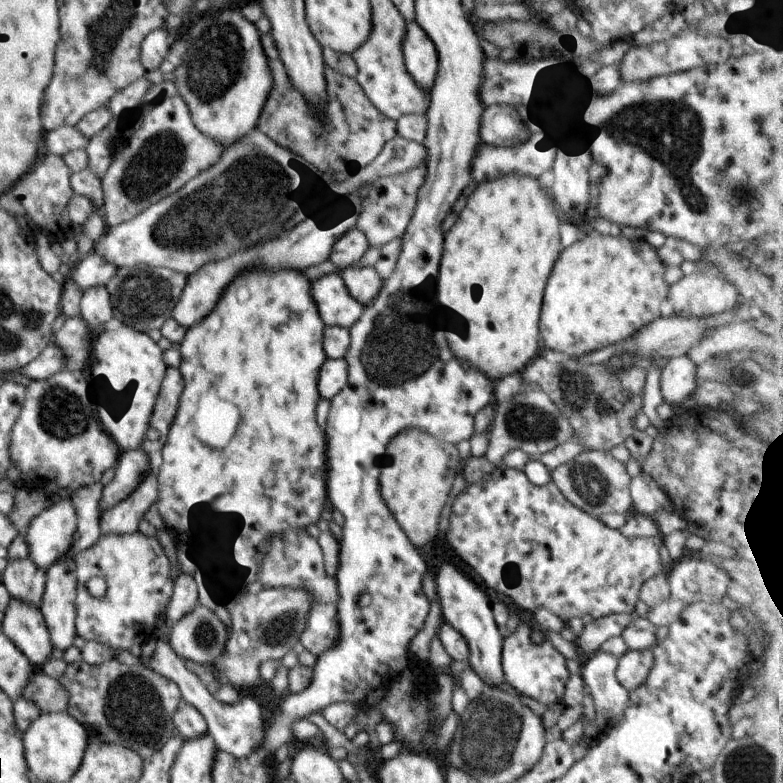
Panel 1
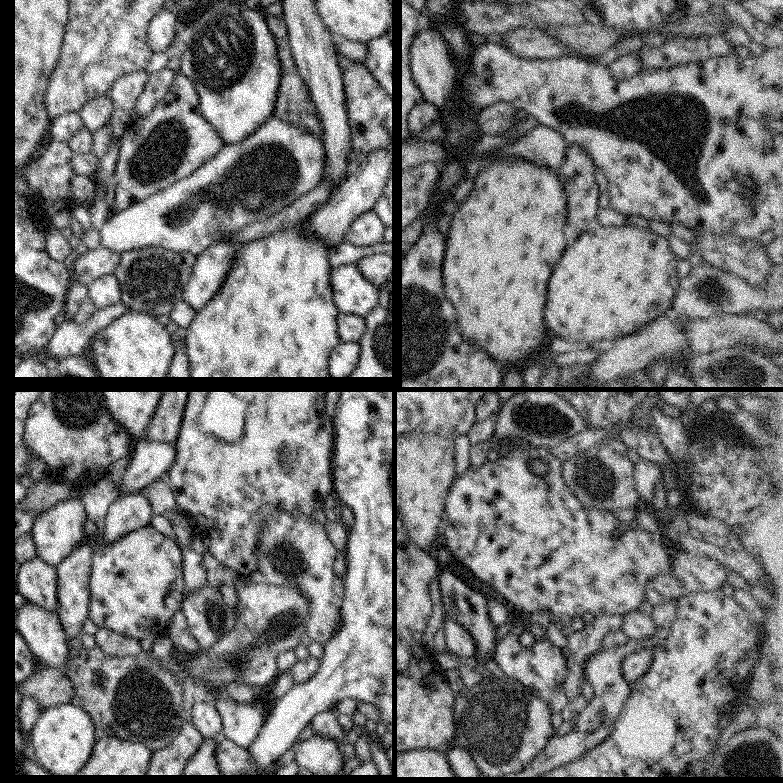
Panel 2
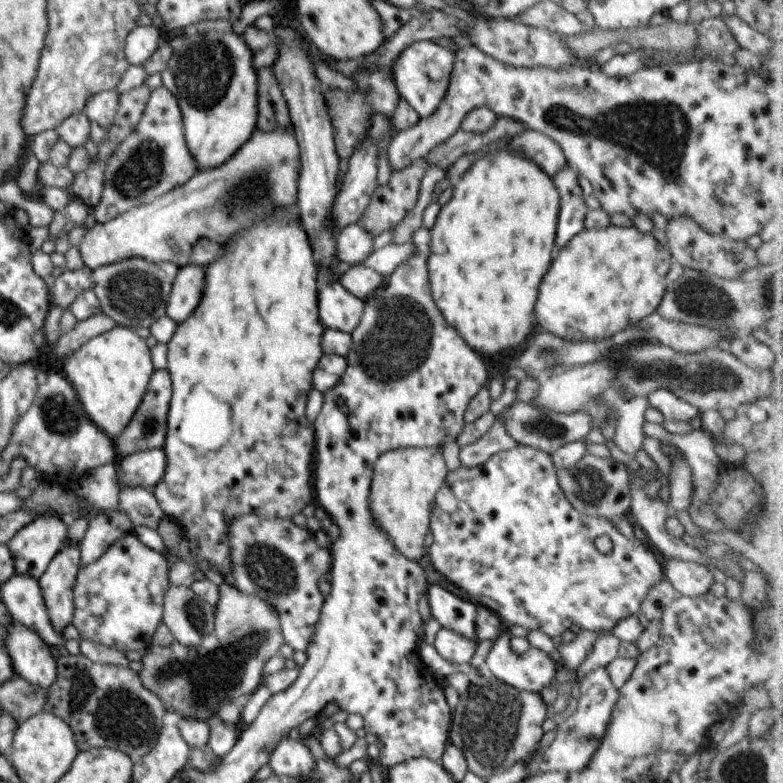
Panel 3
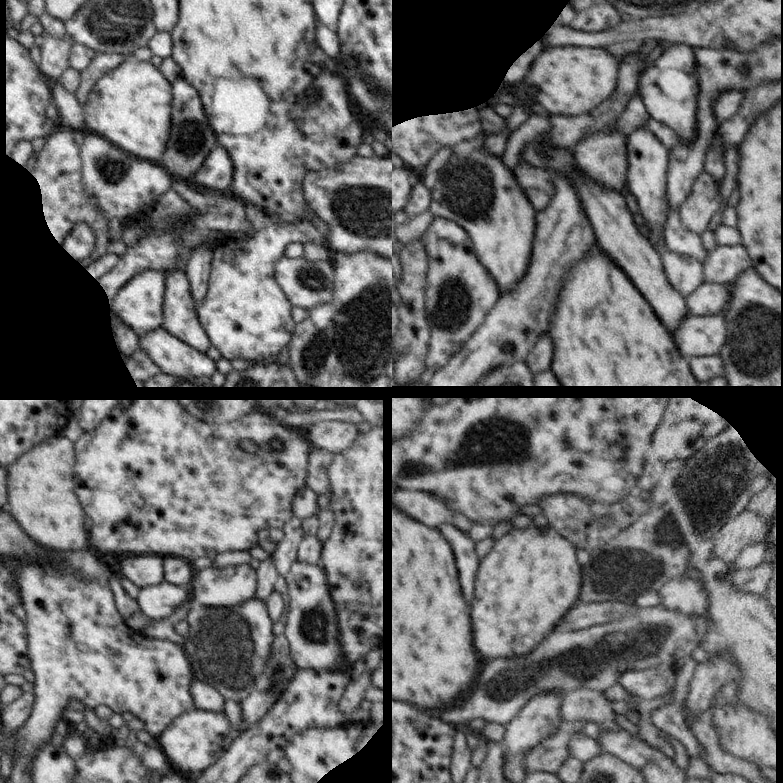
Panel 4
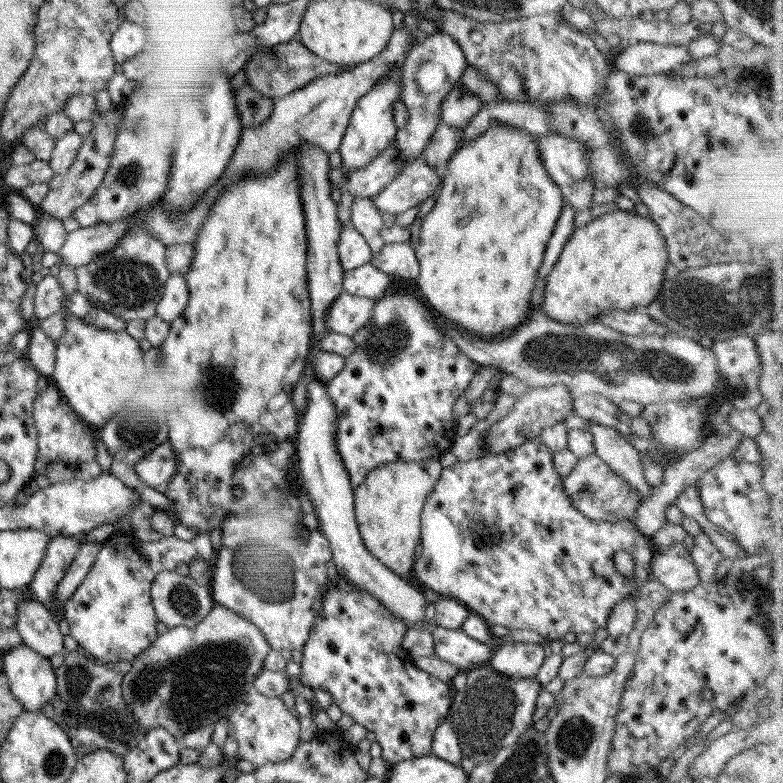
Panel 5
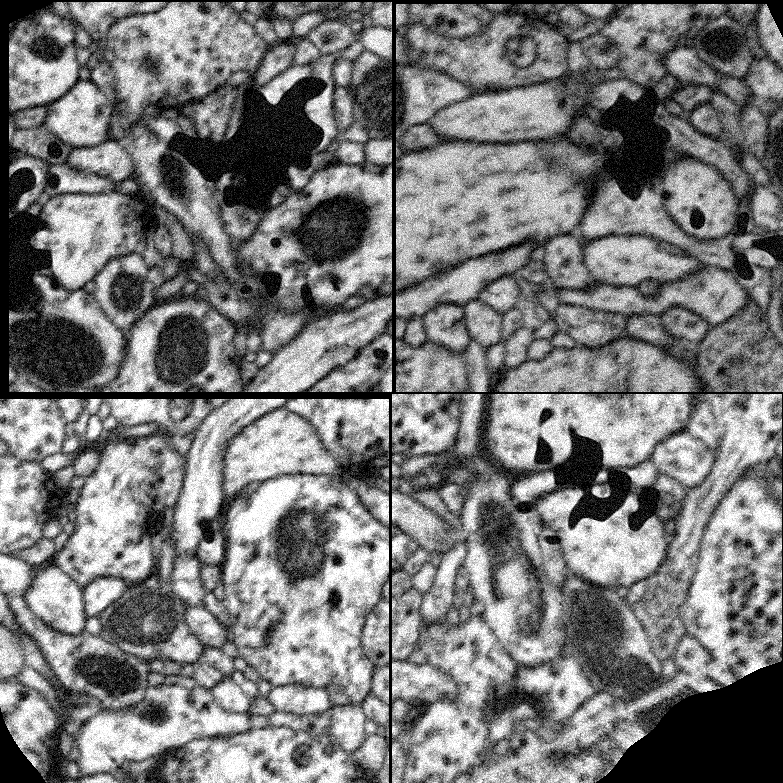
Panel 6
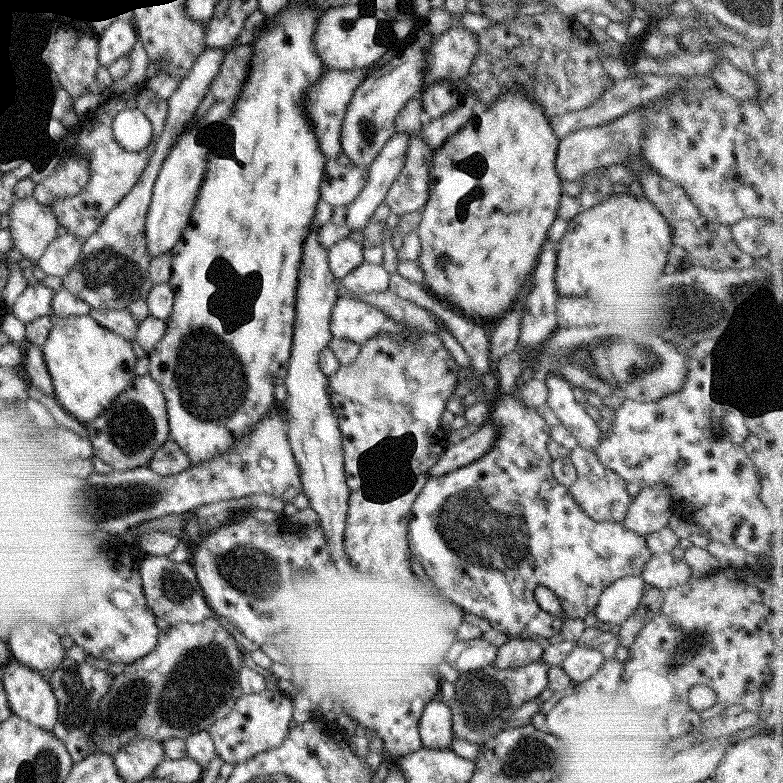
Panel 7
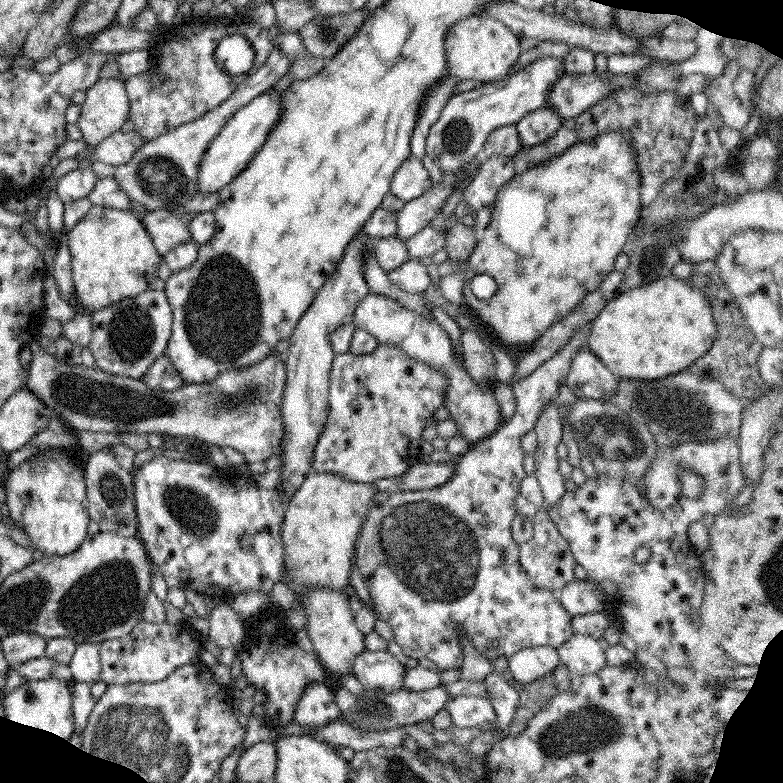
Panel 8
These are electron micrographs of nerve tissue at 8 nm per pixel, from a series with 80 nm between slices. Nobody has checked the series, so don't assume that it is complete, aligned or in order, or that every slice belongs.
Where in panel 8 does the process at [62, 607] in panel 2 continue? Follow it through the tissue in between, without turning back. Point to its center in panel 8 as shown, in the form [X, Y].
[23, 416]

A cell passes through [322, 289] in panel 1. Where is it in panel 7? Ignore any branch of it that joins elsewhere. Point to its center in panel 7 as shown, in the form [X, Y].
[355, 320]

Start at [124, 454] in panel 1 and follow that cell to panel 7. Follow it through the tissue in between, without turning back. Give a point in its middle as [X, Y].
[169, 460]

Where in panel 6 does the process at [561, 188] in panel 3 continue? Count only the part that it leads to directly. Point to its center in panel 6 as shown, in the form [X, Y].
[526, 491]

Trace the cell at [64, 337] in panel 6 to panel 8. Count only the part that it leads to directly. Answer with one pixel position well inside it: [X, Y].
[99, 592]

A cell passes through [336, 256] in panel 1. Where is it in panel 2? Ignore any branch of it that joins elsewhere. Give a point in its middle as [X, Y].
[368, 231]

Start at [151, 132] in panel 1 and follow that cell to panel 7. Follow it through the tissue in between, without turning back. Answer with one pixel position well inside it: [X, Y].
[115, 172]

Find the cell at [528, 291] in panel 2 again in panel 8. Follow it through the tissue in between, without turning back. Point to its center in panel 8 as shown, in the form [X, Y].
[555, 232]

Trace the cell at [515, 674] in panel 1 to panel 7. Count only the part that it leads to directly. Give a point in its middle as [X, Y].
[517, 653]

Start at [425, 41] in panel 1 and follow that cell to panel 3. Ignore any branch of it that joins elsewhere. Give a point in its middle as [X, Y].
[414, 88]

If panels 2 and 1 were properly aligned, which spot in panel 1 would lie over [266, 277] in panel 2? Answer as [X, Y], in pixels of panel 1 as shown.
[252, 292]

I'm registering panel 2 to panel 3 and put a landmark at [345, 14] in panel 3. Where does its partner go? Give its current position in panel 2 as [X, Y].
[359, 0]

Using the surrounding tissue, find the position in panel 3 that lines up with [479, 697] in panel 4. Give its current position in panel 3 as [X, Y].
[518, 352]

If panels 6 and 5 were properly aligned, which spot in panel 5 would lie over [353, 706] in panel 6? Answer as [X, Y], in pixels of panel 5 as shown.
[653, 557]

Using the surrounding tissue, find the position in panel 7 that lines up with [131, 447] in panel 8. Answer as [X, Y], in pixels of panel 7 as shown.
[166, 533]

